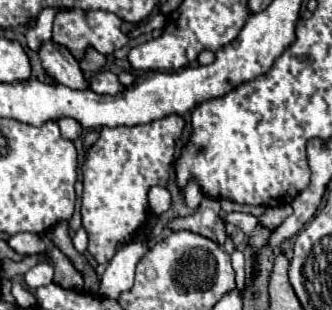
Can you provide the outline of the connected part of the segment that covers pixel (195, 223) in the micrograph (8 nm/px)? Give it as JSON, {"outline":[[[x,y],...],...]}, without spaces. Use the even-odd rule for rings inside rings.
{"outline":[[[205,196],[196,212],[191,217],[185,217],[185,225],[183,225],[183,217],[179,217],[179,219],[171,219],[167,223],[167,227],[171,231],[187,230],[201,233],[201,235],[209,235],[209,239],[223,245],[227,234],[226,226],[220,218],[221,210],[220,200],[218,202],[218,199]]]}

